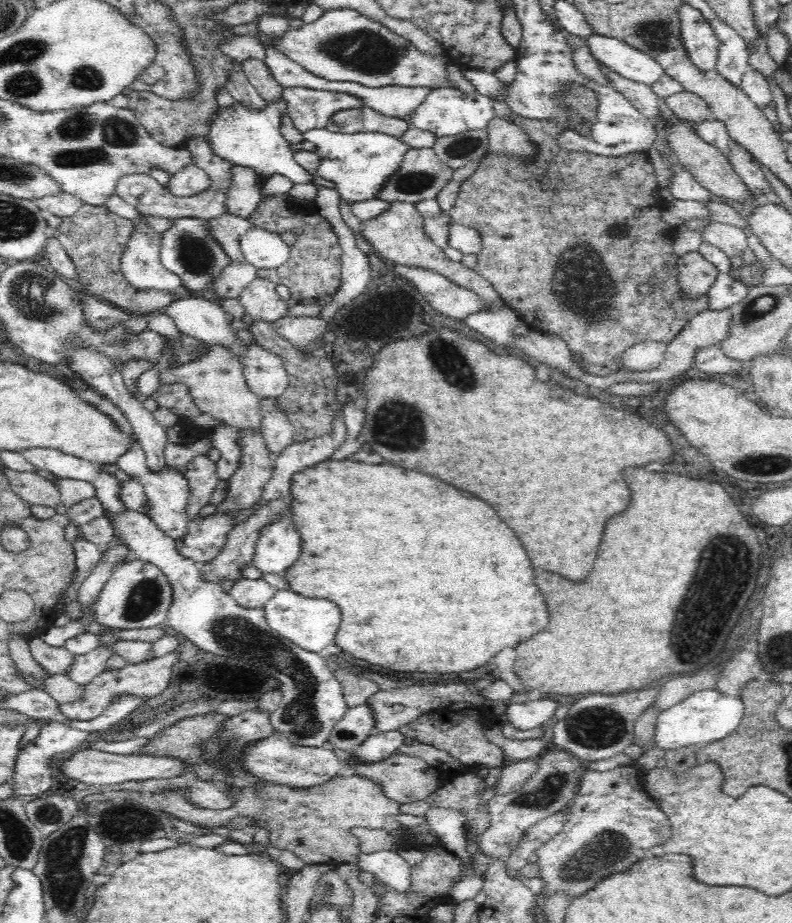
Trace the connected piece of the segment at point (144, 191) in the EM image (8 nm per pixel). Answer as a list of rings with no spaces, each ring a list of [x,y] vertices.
[[[198,135],[189,138],[184,146],[188,147],[192,153],[194,164],[199,165],[202,170],[210,175],[210,188],[194,196],[174,196],[165,186],[162,186],[152,175],[149,174],[131,174],[122,176],[116,182],[115,193],[122,197],[128,204],[137,208],[141,214],[150,216],[160,216],[162,218],[179,219],[180,217],[200,217],[200,219],[211,220],[218,218],[222,214],[228,213],[226,209],[226,198],[230,184],[232,184],[232,168],[235,164],[228,162],[216,155],[210,147],[209,135]]]

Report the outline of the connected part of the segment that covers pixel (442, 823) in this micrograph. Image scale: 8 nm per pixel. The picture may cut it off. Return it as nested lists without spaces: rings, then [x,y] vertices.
[[[433,808],[426,816],[431,830],[438,837],[439,841],[449,851],[462,859],[462,865],[467,870],[474,868],[471,866],[473,858],[467,851],[466,817],[464,813],[450,808]]]

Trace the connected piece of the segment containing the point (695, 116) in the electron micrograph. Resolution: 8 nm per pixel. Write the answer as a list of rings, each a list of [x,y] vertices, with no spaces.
[[[688,90],[666,97],[663,104],[669,112],[675,114],[682,121],[698,123],[713,120],[715,116],[703,98]]]

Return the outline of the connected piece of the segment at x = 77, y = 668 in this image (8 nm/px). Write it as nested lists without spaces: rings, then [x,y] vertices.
[[[106,631],[99,638],[99,645],[88,654],[74,656],[72,668],[66,672],[72,681],[86,686],[90,684],[101,672],[107,669],[107,660],[114,654],[112,644],[118,642],[118,635]]]

